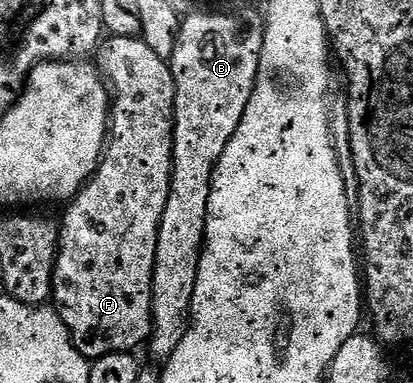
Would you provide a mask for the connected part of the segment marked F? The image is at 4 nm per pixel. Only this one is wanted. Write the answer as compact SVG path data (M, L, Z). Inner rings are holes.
M109 35L107 39L99 45L98 48L98 67L107 83L110 85L110 127L108 130L108 139L104 149L104 155L100 157L100 165L96 167L96 172L89 178L87 184L80 189L77 196L72 197L68 208L64 212L64 220L59 221L60 225L60 245L58 246L58 254L56 255L56 265L54 266L54 274L52 275L52 300L56 313L62 318L62 322L66 326L66 330L72 335L74 346L78 350L78 354L84 356L85 361L95 362L101 360L103 356L114 356L117 354L132 354L137 350L136 347L140 343L147 341L152 335L152 279L154 278L154 258L156 257L156 247L158 246L158 230L162 222L162 214L166 210L166 198L170 198L170 182L172 181L172 143L174 142L174 98L176 97L176 83L174 82L174 74L172 73L171 63L162 58L158 58L158 54L154 54L154 50L150 50L150 46L146 46L146 42L139 35L137 36L113 36Z

